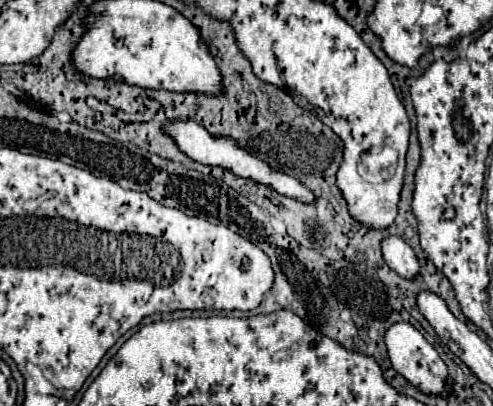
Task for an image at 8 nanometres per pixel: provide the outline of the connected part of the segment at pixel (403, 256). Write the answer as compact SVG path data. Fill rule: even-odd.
M388 235L380 243L382 257L390 269L394 269L402 277L414 277L420 271L420 263L412 251L412 247L400 235Z

